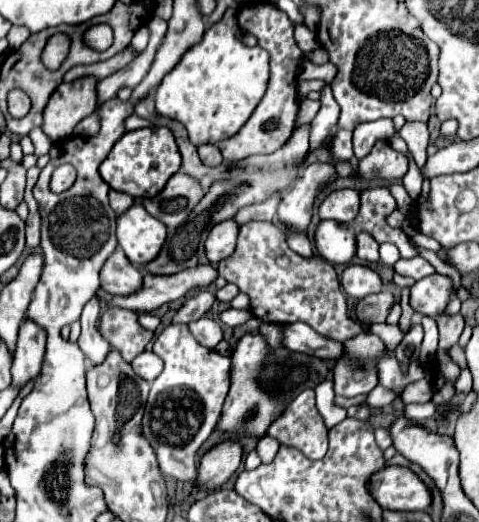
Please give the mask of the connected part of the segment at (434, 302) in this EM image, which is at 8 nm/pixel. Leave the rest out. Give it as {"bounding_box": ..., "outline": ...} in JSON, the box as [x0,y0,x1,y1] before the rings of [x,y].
{"bounding_box":[409,273,451,317],"outline":[[[439,273],[425,277],[417,281],[411,287],[409,295],[409,305],[413,311],[427,315],[427,317],[437,317],[439,313],[445,311],[451,295],[451,281]]]}

